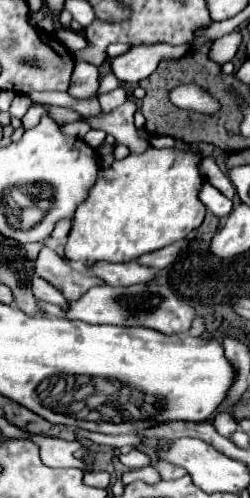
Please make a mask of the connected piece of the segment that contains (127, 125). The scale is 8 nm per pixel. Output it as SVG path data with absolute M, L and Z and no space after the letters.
M125 101L119 109L111 113L103 113L101 117L91 117L89 123L91 127L103 129L105 133L113 135L115 141L129 147L131 153L143 153L153 145L147 139L141 139L137 135L137 127L133 125L133 113L135 113L135 103Z

